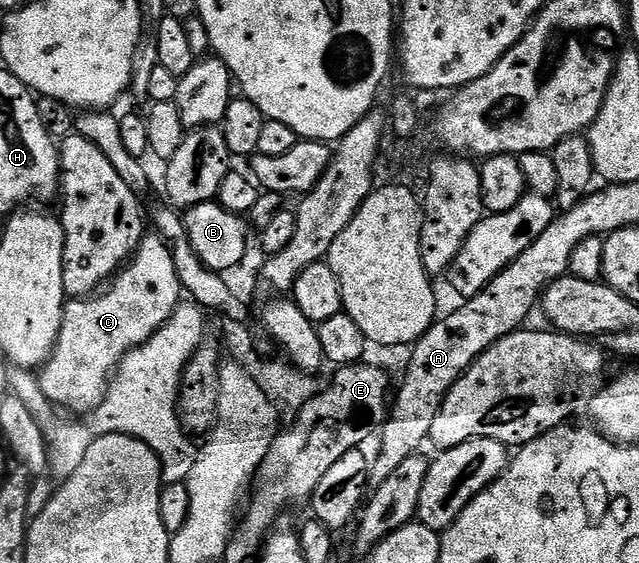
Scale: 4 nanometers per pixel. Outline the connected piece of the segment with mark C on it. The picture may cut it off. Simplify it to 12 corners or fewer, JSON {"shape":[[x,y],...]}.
{"shape":[[146,233],[104,289],[66,301],[39,370],[73,416],[100,404],[128,350],[182,298],[168,246]]}

